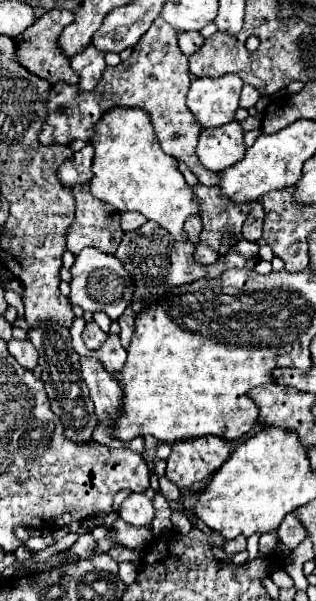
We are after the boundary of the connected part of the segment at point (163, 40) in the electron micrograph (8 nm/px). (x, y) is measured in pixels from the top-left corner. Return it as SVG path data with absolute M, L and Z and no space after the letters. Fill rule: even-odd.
M158 17L140 39L140 43L136 43L132 55L116 67L106 67L100 83L90 93L80 91L78 85L68 83L56 83L52 87L48 97L48 117L40 133L40 143L68 145L74 139L90 141L94 137L96 123L108 109L140 107L148 111L162 149L178 161L186 163L202 185L218 185L220 175L208 171L196 155L196 143L202 127L186 105L186 95L190 89L188 73L188 57L178 47L178 31L162 17Z

